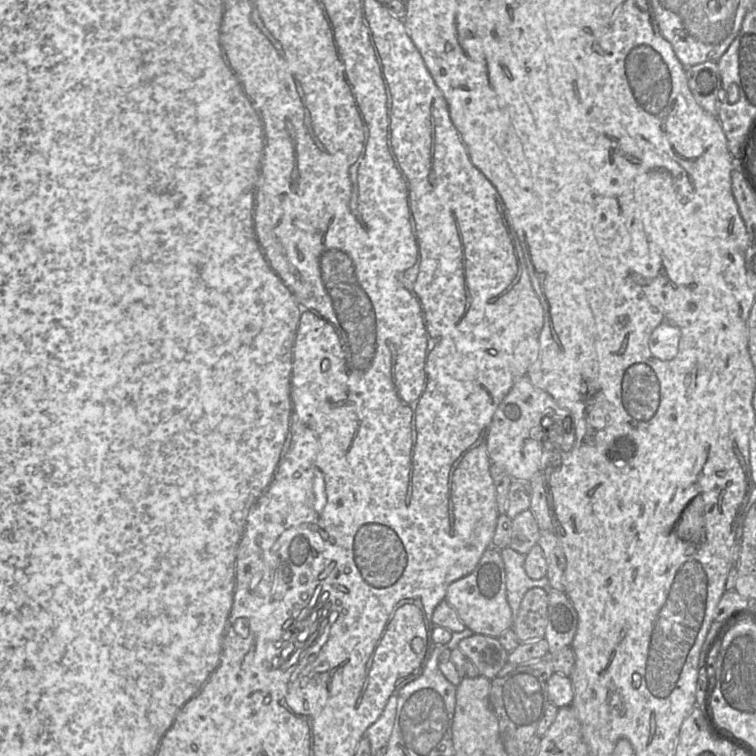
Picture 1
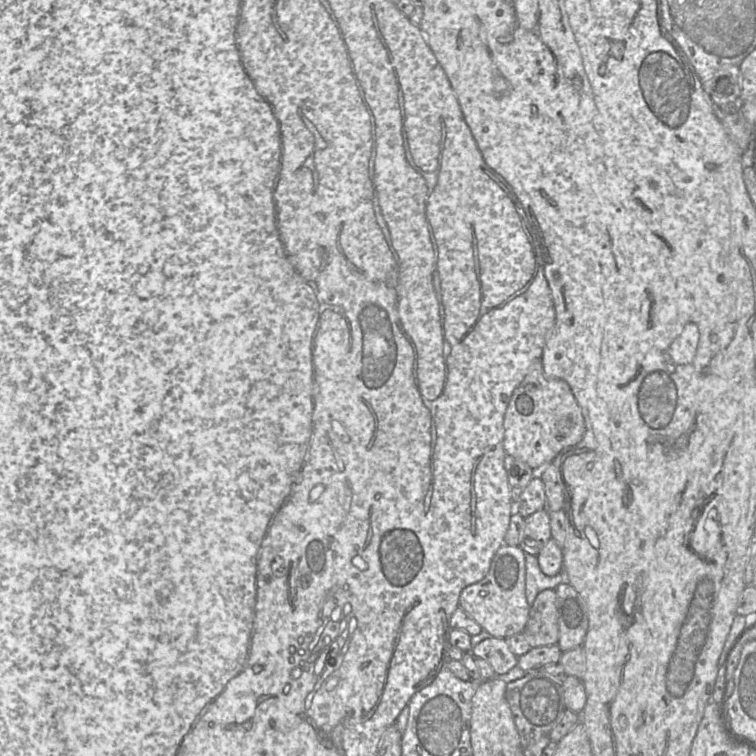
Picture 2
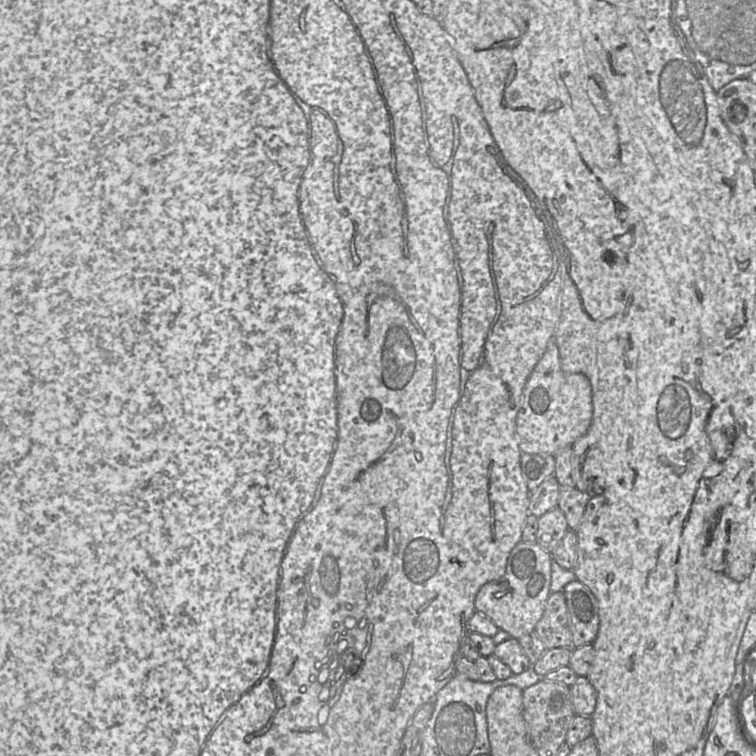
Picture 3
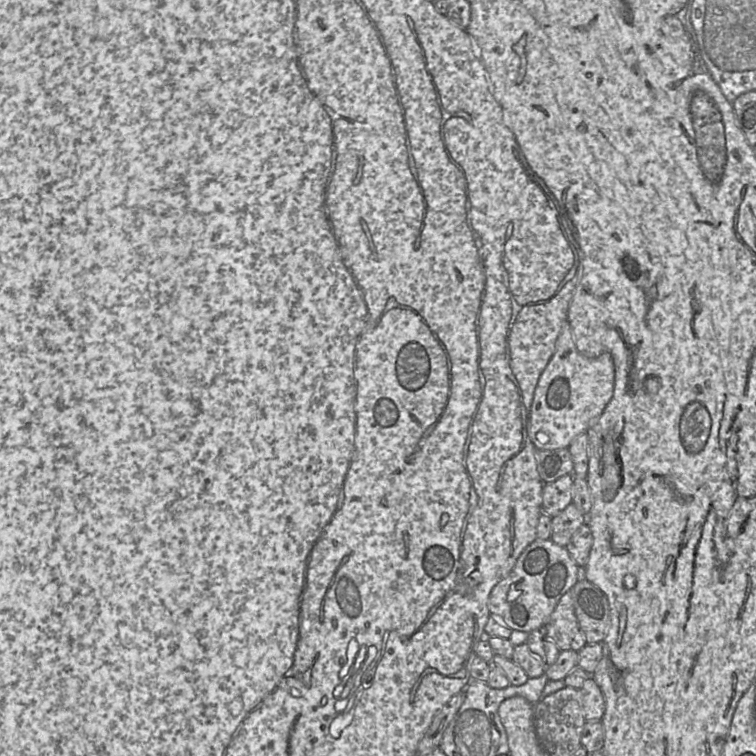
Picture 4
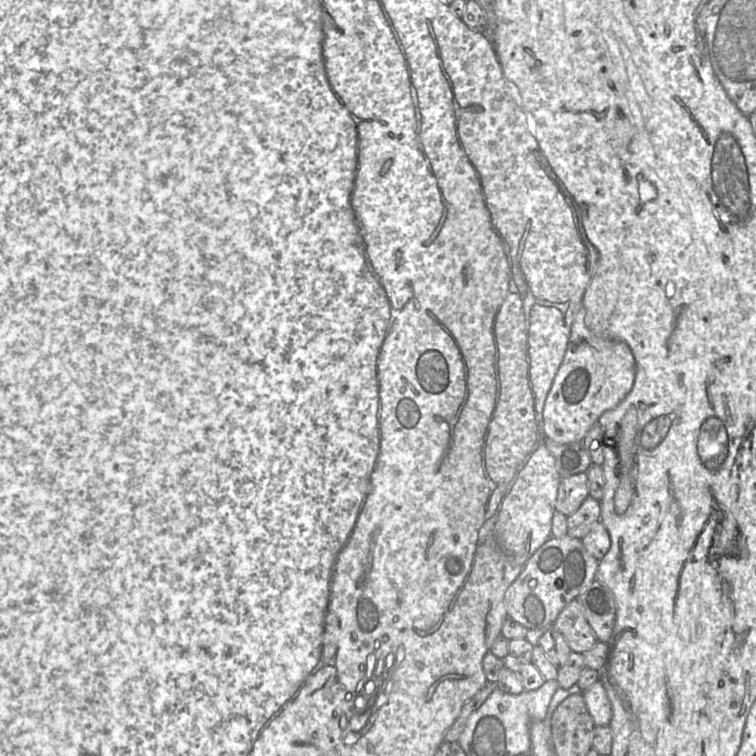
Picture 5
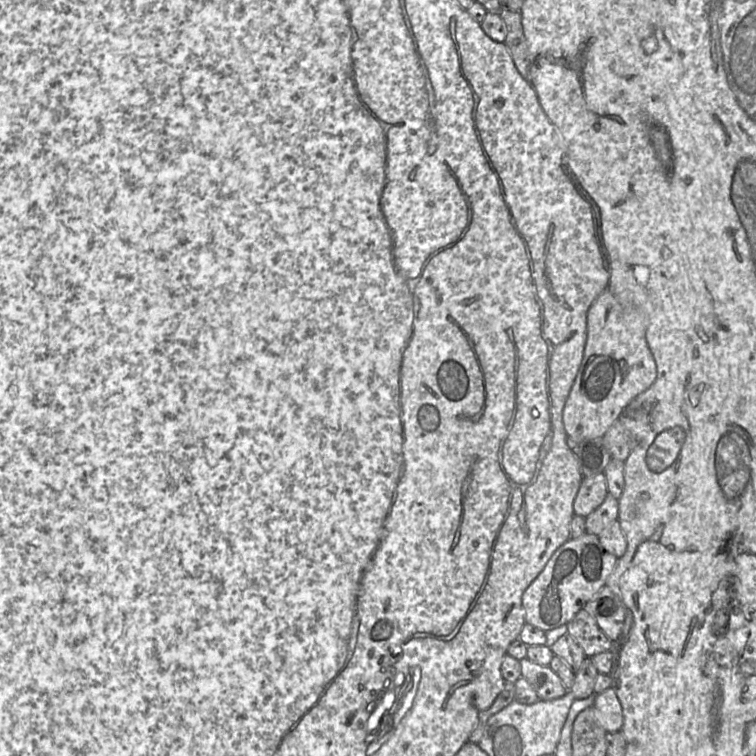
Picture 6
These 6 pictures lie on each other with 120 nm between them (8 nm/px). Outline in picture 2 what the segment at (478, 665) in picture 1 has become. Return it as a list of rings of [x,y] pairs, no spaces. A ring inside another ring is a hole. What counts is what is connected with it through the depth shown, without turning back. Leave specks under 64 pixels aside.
[[[504,638],[485,639],[473,645],[471,653],[487,661],[496,675],[506,674],[518,664],[518,657],[511,652]]]

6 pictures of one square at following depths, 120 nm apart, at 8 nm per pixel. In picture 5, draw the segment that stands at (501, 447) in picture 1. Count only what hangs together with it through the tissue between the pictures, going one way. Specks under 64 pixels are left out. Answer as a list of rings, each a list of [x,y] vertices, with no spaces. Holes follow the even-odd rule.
[[[581,306],[575,314],[563,362],[552,382],[543,408],[543,428],[551,443],[581,442],[600,416],[617,406],[632,390],[636,363],[622,341],[599,337],[585,323]]]

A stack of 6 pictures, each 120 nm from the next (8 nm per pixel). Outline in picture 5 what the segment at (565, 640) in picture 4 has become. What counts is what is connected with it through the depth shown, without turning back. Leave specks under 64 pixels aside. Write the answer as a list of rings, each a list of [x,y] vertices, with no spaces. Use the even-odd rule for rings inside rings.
[[[577,599],[569,602],[559,613],[553,628],[564,636],[571,650],[576,653],[585,653],[598,642]]]

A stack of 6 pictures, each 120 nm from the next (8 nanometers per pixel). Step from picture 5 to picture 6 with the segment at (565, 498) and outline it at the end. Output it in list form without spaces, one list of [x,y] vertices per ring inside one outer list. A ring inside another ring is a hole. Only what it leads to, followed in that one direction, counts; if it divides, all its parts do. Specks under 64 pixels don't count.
[[[604,473],[584,477],[574,500],[574,514],[586,517],[595,511],[608,495]]]

